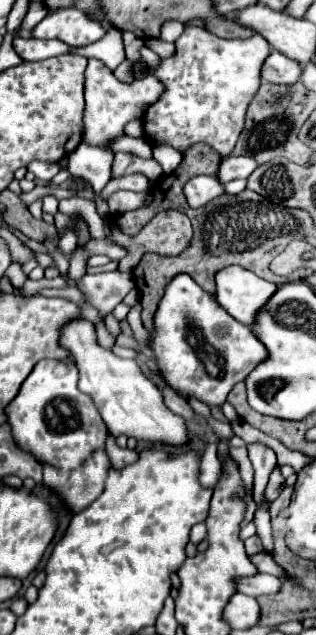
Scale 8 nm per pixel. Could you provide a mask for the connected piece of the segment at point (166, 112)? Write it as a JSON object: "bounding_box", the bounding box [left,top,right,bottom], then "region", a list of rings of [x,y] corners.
{"bounding_box":[142,24,272,156],"region":[[[186,24],[182,36],[176,40],[174,56],[160,60],[160,64],[150,70],[162,82],[164,92],[154,104],[148,106],[148,110],[142,116],[144,138],[150,144],[170,144],[180,154],[184,154],[190,146],[204,142],[210,148],[214,148],[220,156],[228,156],[244,128],[244,112],[252,96],[256,94],[256,88],[260,86],[260,68],[268,58],[270,50],[272,48],[268,46],[268,42],[256,34],[244,40],[226,40],[208,32],[204,26]]]}

